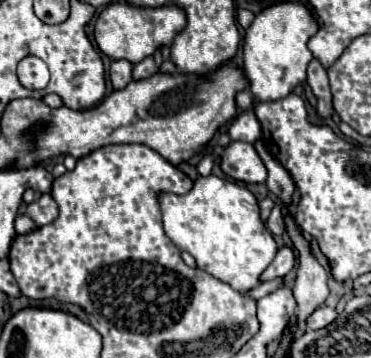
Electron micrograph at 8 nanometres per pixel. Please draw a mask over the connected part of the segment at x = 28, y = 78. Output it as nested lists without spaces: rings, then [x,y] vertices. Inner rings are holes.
[[[24,57],[18,63],[17,76],[26,89],[44,89],[50,80],[48,65],[38,57]]]

